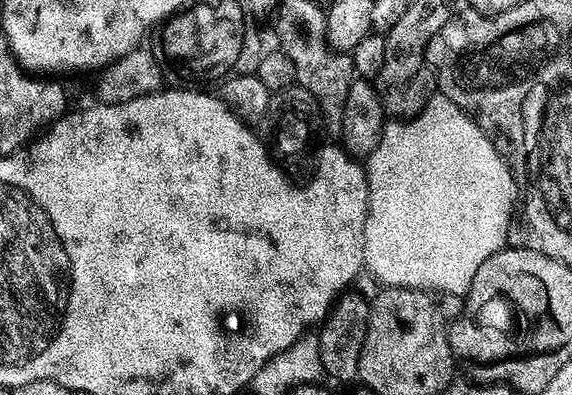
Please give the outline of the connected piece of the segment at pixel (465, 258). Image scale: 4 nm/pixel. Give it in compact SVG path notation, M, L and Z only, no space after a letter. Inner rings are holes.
M439 95L429 96L419 113L407 119L389 120L383 126L377 145L366 158L368 214L364 223L364 240L362 242L364 269L372 272L381 281L379 283L381 286L394 289L420 289L437 295L448 295L444 293L464 295L467 294L478 267L482 267L482 263L486 263L486 259L490 259L490 255L499 253L501 249L505 248L508 224L512 218L514 186L505 158L501 156L497 148L495 151L488 141L491 141L489 134L485 133L463 109L457 107L450 99Z

